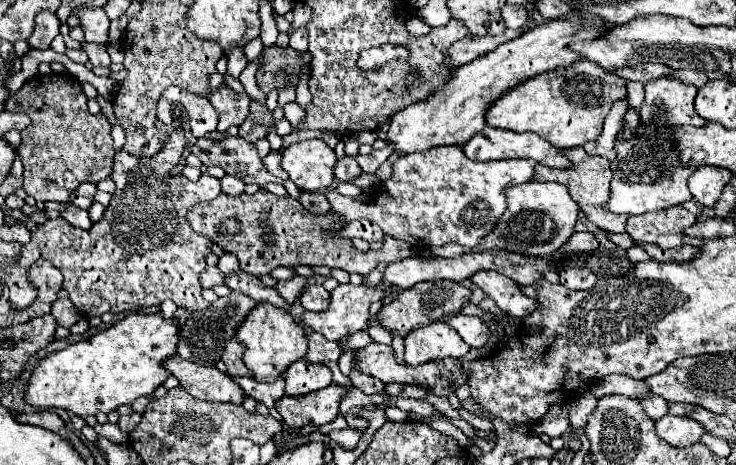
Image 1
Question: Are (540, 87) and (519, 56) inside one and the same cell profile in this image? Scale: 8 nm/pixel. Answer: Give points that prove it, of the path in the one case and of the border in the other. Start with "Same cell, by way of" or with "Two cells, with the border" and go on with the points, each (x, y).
Two cells, with the border (500, 98), (518, 85), (524, 84), (528, 79), (536, 78), (536, 75), (573, 65)

